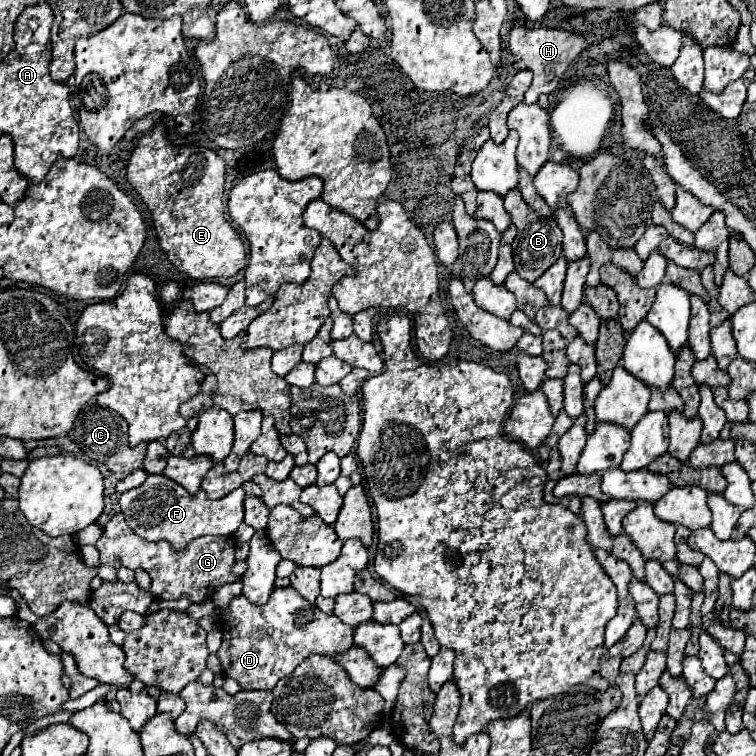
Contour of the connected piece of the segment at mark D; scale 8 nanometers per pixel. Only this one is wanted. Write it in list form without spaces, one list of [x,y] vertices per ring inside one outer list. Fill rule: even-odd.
[[[292,586],[274,588],[264,606],[248,604],[248,600],[242,594],[232,598],[228,608],[218,616],[218,628],[222,632],[222,646],[216,652],[216,656],[220,658],[224,676],[234,678],[242,690],[272,690],[278,678],[290,674],[304,658],[312,654],[322,654],[332,658],[336,652],[342,652],[344,644],[338,644],[340,648],[334,650],[334,638],[344,642],[344,634],[352,634],[352,626],[346,626],[334,614],[324,614],[320,608],[304,600]]]

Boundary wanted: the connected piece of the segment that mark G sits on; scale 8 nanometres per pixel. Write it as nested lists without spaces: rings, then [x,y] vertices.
[[[118,512],[112,516],[112,520],[104,526],[102,538],[96,542],[96,548],[100,552],[100,562],[112,564],[114,558],[120,558],[122,564],[130,570],[146,570],[152,578],[152,590],[154,598],[158,600],[172,600],[180,596],[190,596],[192,602],[204,602],[212,598],[212,592],[228,582],[238,580],[238,576],[232,576],[230,566],[234,564],[234,538],[232,536],[200,536],[184,550],[176,550],[170,542],[148,542],[140,536],[136,536],[124,522],[122,514]]]

